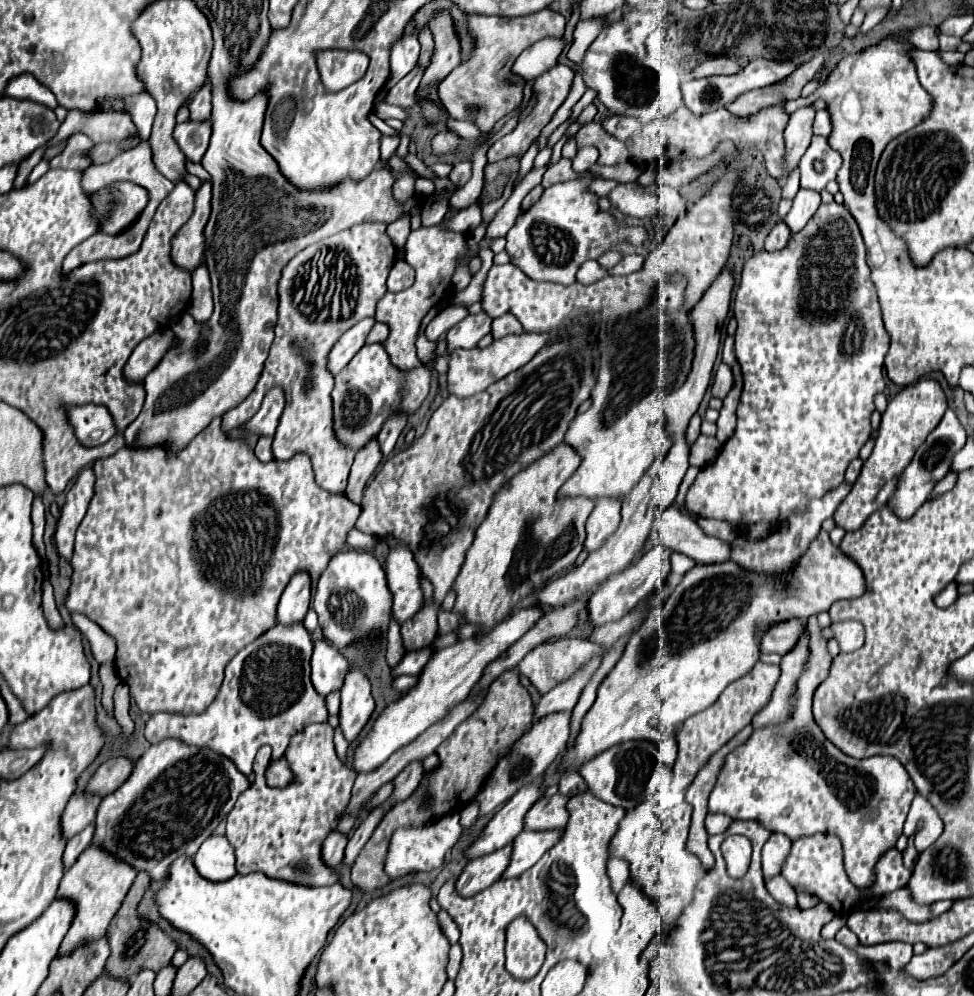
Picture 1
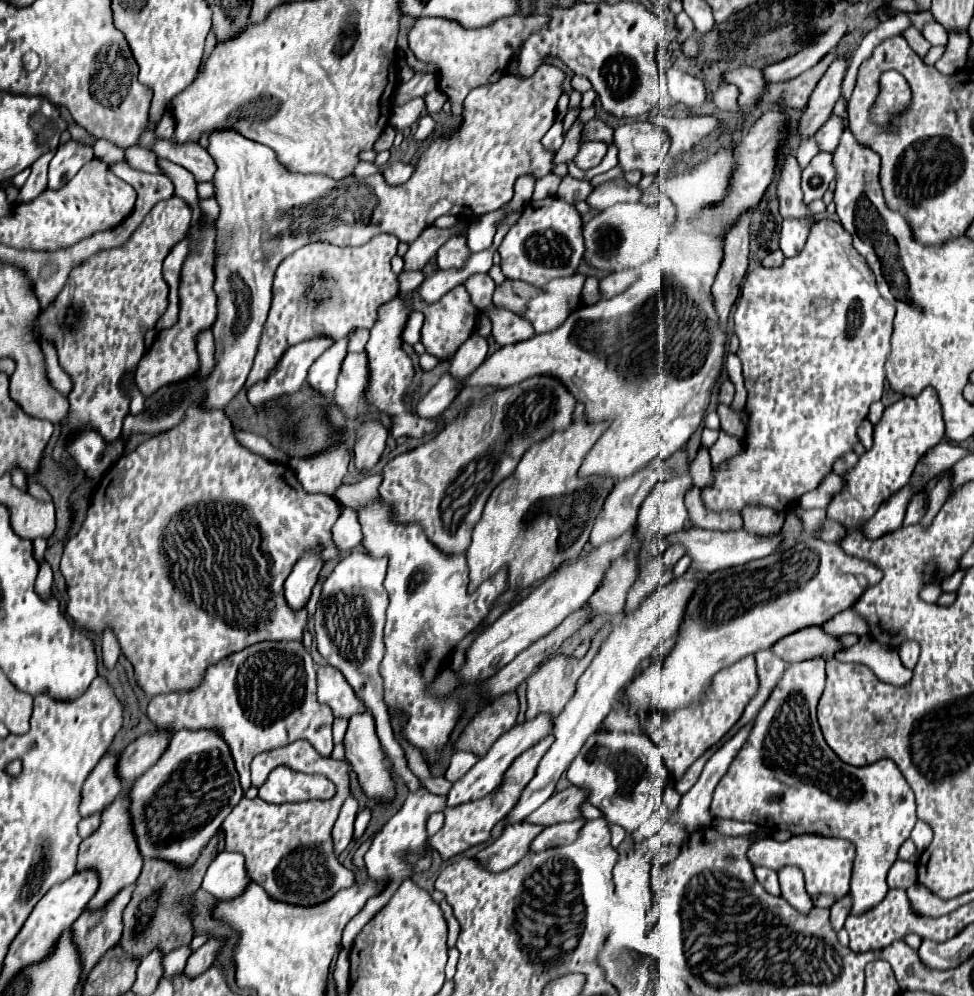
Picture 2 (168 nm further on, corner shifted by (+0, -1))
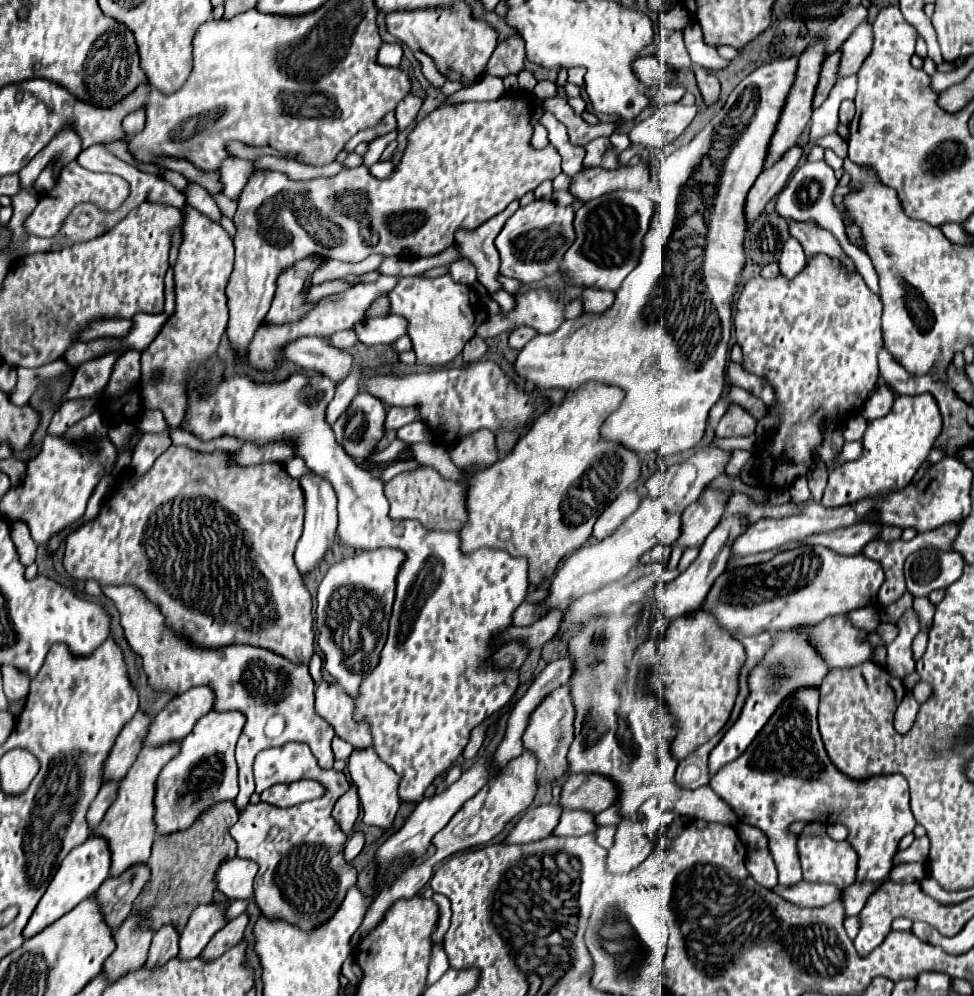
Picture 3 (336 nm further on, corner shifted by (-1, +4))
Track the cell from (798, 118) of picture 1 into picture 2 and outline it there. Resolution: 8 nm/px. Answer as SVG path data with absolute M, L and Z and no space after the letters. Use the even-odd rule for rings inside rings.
M848 53L838 55L834 63L828 67L828 71L824 73L824 77L818 81L808 107L802 111L802 119L800 119L802 137L816 133L832 115L832 107L840 99L840 85L848 65L850 65Z

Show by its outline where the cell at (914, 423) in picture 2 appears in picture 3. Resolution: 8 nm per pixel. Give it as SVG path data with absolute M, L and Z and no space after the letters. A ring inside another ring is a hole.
M931 394L919 396L897 396L891 412L883 418L873 420L867 426L863 436L863 456L841 464L829 472L829 482L821 504L831 506L845 506L855 504L863 498L881 498L891 492L903 490L911 478L915 476L917 468L929 456L935 440L943 430L943 418L939 414L939 406Z

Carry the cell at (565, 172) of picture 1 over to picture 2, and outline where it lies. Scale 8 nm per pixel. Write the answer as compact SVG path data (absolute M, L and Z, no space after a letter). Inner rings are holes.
M616 166L610 170L608 170L605 173L599 174L597 176L595 176L591 181L591 185L593 187L596 187L606 181L618 178L618 177L622 177L623 176L623 171L619 166Z

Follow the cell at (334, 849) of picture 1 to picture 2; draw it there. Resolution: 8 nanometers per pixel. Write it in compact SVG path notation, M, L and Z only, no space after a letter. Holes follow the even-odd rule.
M348 797L346 803L342 805L342 811L334 823L332 829L332 839L334 839L334 853L340 855L348 843L352 841L352 829L354 829L354 819L358 813L358 801L354 797Z

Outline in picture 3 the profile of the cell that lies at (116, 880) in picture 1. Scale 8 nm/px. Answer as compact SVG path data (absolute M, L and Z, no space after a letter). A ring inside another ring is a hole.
M167 744L159 748L143 748L127 772L127 776L119 782L117 798L109 806L105 818L97 828L91 830L93 836L101 836L107 840L111 850L111 876L123 874L127 868L135 864L147 862L151 854L151 844L155 840L155 822L153 822L153 806L151 798L155 794L155 778L159 770L179 752L179 744Z

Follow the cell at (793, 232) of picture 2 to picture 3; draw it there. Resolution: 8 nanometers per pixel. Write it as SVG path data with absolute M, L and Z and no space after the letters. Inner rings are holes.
M789 236L789 240L783 246L783 254L779 258L781 274L785 274L787 278L793 278L799 270L803 270L803 266L805 266L805 252L801 244L793 236Z

